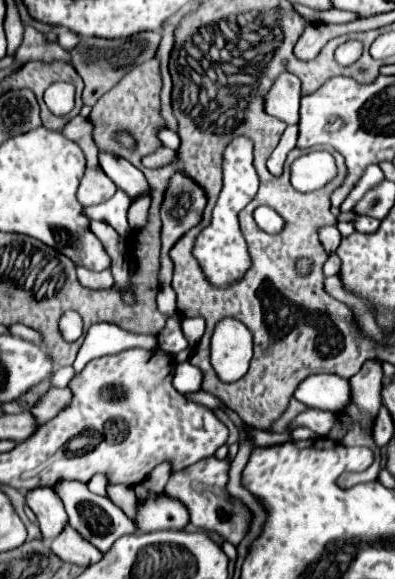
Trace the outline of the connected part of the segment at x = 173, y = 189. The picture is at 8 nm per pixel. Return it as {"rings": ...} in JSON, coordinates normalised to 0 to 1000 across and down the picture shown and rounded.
{"rings":[[[458,297],[458,301],[438,301],[438,307],[433,307],[423,328],[418,328],[418,342],[413,342],[413,352],[408,352],[408,383],[413,383],[413,394],[408,394],[408,463],[403,463],[403,473],[397,473],[408,494],[433,491],[433,477],[438,477],[438,453],[428,446],[433,425],[443,421],[443,415],[453,415],[473,397],[484,397],[509,380],[514,359],[524,352],[524,342],[514,339],[514,328],[494,316],[473,301]]]}

